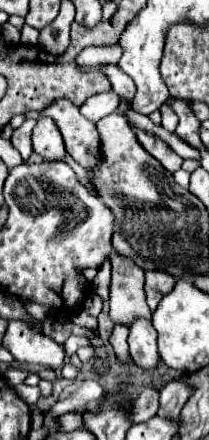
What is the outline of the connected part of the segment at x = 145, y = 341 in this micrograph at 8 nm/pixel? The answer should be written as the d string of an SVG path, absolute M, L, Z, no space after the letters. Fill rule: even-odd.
M137 319L129 327L129 349L131 359L141 369L157 369L159 353L157 353L157 331L151 327L151 321Z

